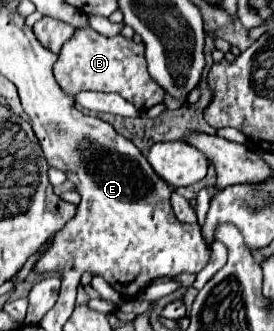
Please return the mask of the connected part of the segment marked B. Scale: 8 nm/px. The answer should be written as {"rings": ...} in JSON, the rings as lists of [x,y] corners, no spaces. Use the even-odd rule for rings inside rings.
{"rings":[[[91,27],[77,29],[73,39],[65,43],[59,59],[53,65],[53,75],[65,95],[75,95],[79,91],[103,91],[119,93],[123,99],[133,103],[139,111],[145,111],[163,101],[163,87],[149,75],[145,61],[145,47],[127,39],[123,35],[105,37]]]}

